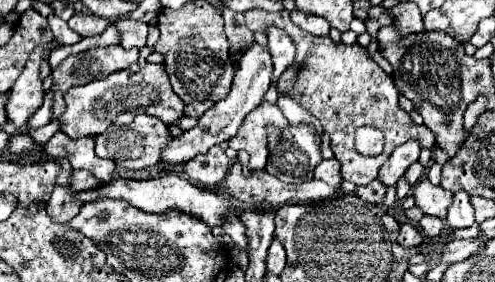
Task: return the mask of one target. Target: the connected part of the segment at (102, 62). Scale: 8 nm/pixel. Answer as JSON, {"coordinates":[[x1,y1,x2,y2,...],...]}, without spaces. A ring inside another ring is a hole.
{"coordinates":[[105,46,105,48,93,48,85,50,73,56,67,56,57,68,53,78,53,108,51,108,51,120,57,120,55,112,63,112,61,102,57,102,57,96,67,92,73,86,89,84,91,80,107,78,109,74,117,70,129,68,133,62,137,62,139,50,123,50,121,46]]}

